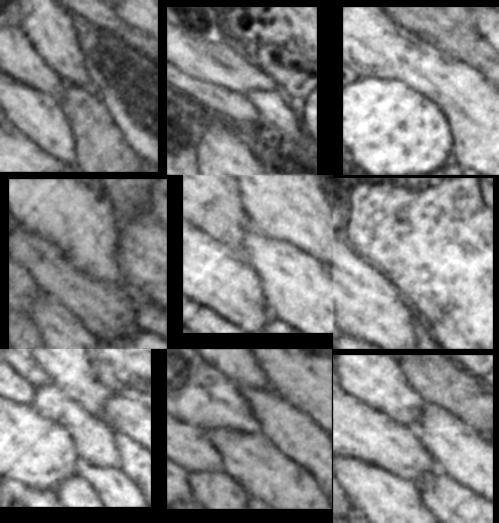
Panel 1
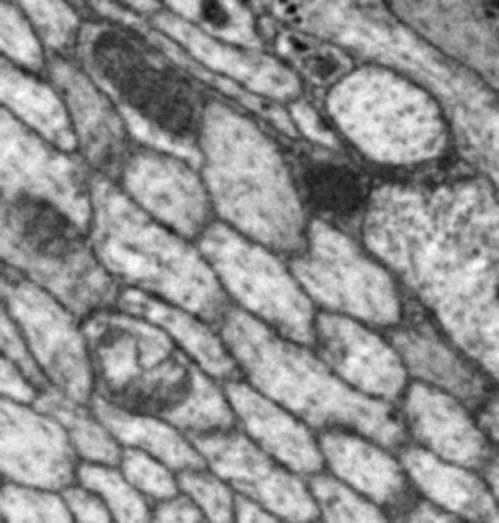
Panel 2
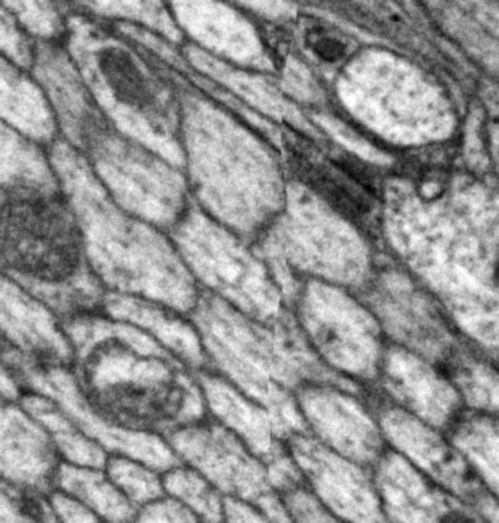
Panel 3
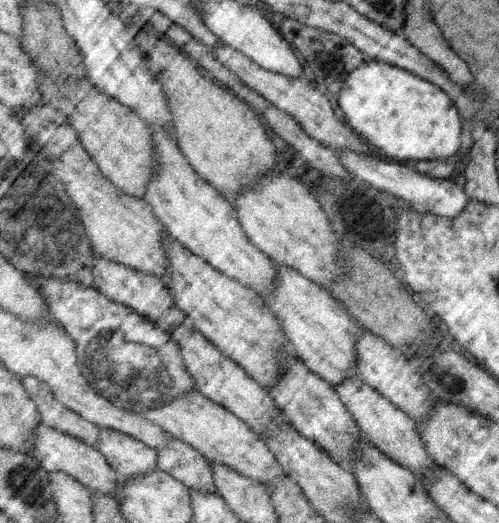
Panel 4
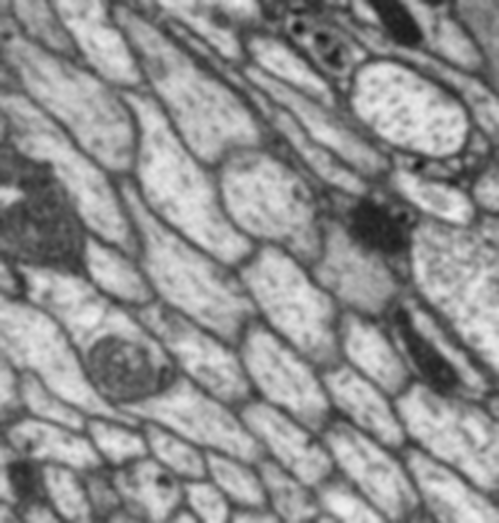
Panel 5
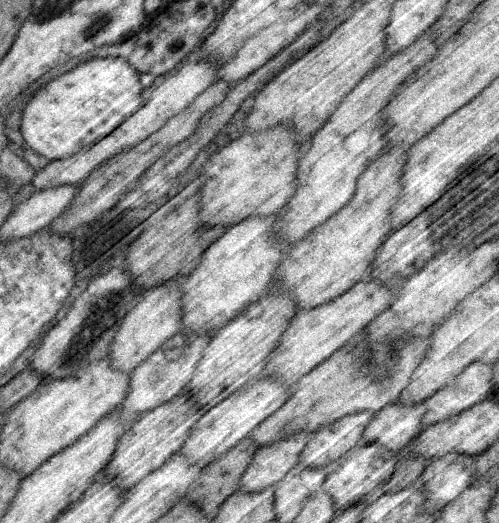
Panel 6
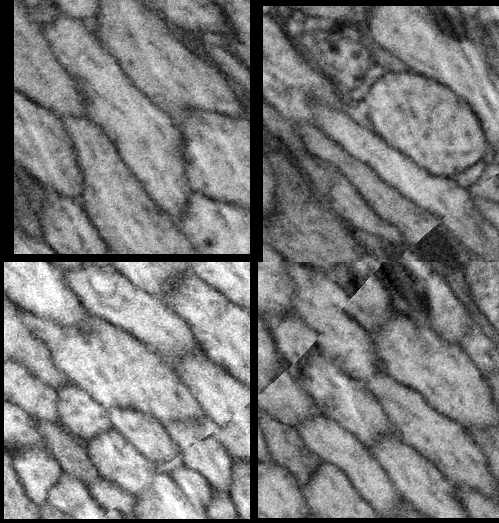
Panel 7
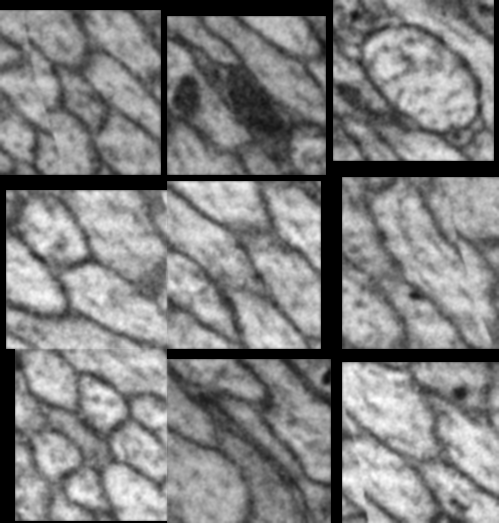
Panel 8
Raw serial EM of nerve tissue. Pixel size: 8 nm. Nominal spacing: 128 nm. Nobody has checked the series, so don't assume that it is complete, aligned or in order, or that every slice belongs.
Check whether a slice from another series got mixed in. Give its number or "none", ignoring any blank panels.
none

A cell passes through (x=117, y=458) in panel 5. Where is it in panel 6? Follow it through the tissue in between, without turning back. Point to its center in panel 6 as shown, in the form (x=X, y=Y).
(x=393, y=426)

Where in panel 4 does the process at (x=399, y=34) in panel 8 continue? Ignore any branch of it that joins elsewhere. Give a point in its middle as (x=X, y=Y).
(x=398, y=114)

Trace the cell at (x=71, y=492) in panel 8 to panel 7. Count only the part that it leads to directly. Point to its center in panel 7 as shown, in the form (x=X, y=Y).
(x=70, y=495)

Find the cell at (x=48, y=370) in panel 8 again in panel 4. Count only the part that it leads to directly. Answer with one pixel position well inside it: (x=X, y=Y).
(x=54, y=414)

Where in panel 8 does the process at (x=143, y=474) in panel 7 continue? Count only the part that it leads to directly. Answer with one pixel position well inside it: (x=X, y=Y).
(x=133, y=444)

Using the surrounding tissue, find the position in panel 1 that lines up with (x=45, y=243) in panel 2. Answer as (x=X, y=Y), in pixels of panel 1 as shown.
(x=54, y=247)

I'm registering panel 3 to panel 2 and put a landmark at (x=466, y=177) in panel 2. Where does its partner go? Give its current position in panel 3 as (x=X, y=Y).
(x=468, y=162)

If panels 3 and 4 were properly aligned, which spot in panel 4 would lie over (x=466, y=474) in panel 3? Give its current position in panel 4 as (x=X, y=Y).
(x=464, y=489)

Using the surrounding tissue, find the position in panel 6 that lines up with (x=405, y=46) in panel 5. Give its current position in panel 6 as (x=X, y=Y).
(x=93, y=46)

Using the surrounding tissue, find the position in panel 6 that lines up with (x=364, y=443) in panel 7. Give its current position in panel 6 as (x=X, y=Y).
(x=155, y=460)

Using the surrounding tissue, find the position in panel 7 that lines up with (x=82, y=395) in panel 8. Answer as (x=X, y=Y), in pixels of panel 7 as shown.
(x=55, y=392)

